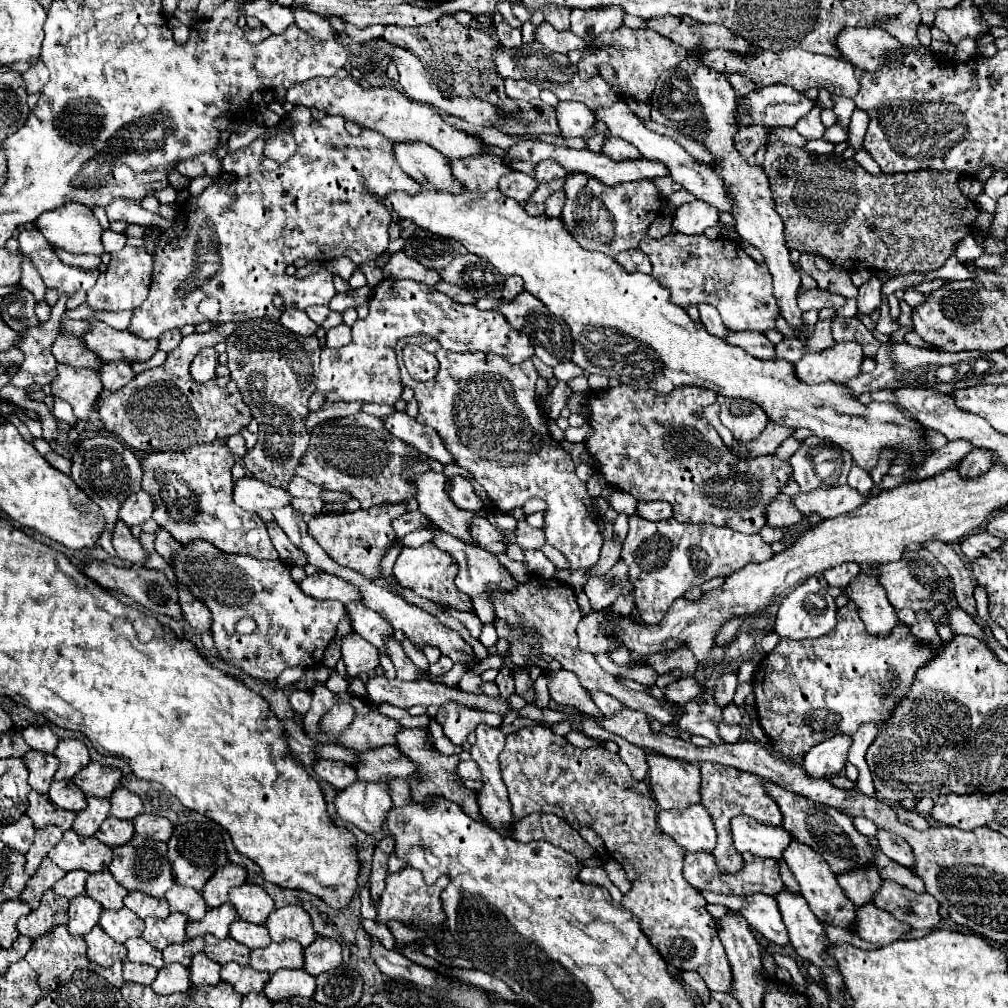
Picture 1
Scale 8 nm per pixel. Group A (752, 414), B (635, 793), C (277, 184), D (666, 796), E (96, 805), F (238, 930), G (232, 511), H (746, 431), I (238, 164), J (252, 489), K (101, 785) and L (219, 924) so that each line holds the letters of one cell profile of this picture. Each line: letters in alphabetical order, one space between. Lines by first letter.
A H
B
C I
D
E
F
G
J
K
L

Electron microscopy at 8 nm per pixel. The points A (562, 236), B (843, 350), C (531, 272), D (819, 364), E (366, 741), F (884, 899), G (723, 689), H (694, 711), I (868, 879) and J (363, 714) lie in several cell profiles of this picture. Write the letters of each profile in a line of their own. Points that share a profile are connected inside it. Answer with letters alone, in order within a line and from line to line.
A C
B D
E J
F
G
H
I

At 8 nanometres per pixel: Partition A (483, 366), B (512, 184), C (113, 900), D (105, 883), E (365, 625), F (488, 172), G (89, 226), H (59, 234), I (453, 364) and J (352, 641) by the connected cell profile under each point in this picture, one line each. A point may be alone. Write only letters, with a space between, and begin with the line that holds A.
A I
B
C D
E
F
G H
J

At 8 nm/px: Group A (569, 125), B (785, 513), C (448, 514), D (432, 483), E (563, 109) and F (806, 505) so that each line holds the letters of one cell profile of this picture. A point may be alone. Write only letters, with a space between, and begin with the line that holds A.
A E
B
C D
F

